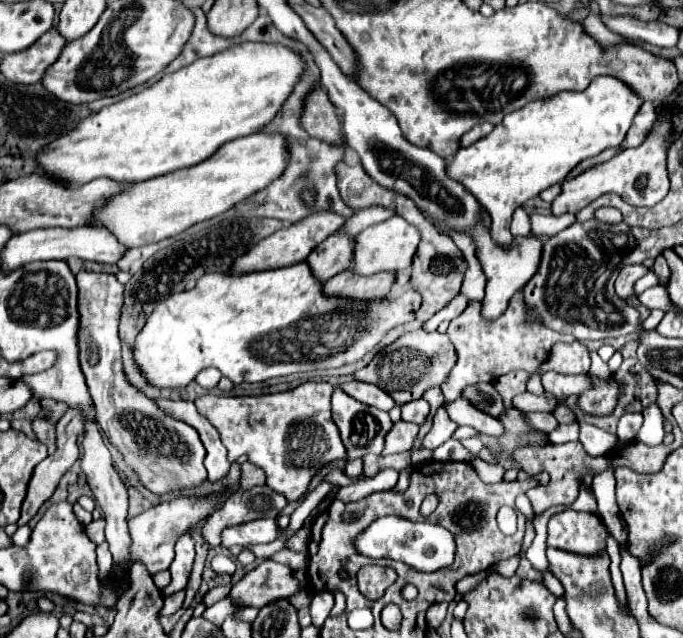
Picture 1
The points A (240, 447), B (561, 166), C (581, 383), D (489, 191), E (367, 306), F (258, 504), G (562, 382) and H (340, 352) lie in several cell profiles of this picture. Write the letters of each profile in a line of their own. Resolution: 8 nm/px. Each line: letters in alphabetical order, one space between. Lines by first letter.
A
B D
C G
E H
F

